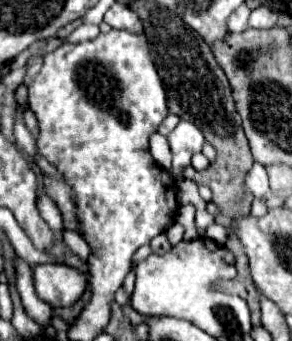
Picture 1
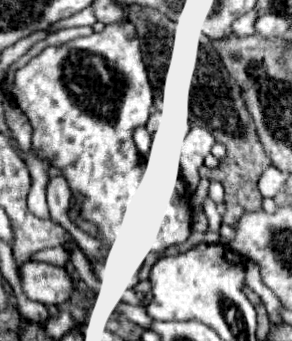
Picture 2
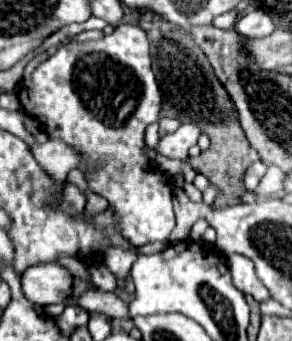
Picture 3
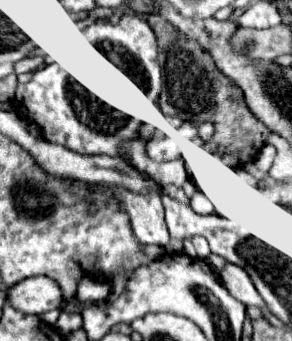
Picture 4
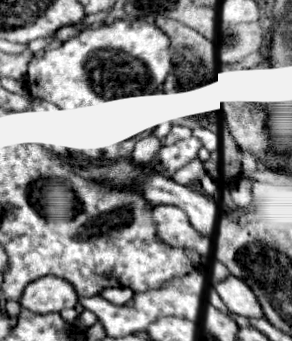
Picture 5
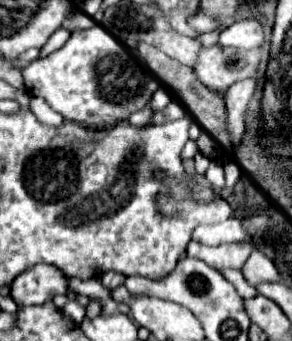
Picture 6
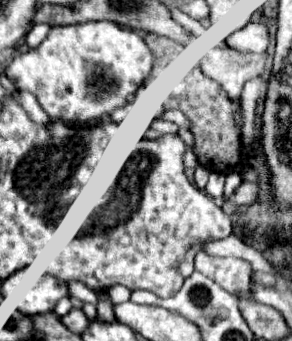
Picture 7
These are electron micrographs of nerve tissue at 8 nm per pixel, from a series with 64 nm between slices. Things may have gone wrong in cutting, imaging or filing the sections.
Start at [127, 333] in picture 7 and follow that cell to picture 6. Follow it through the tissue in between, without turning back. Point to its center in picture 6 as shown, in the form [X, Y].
[108, 331]

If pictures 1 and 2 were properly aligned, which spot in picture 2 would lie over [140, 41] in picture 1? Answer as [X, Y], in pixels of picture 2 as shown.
[132, 38]

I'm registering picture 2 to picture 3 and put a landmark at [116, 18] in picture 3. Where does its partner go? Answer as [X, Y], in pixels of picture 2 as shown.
[108, 16]

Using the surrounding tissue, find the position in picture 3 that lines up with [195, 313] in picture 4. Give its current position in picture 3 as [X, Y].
[196, 311]

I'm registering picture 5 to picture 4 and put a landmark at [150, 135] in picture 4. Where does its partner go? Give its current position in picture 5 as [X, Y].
[167, 140]

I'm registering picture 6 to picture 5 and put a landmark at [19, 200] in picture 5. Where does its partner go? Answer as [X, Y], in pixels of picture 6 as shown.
[15, 184]

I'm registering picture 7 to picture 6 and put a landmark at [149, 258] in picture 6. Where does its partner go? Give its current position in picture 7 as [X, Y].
[154, 271]

